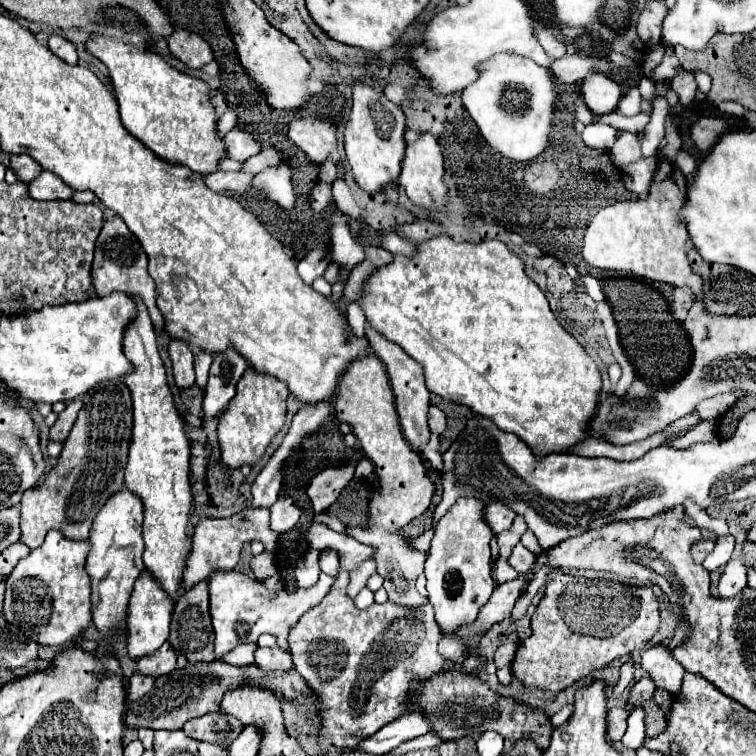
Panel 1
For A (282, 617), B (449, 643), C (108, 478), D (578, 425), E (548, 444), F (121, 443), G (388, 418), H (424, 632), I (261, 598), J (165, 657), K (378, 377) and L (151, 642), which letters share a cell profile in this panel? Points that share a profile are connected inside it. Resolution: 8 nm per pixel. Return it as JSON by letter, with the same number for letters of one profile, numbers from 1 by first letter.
{"A":1,"B":2,"C":3,"D":4,"E":4,"F":3,"G":5,"H":6,"I":1,"J":7,"K":5,"L":8}

